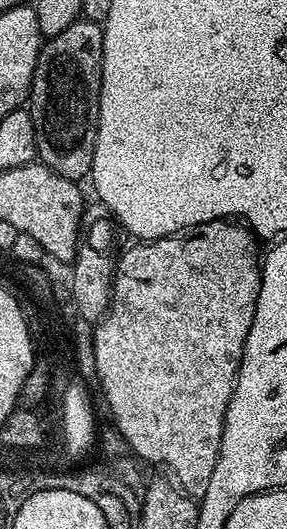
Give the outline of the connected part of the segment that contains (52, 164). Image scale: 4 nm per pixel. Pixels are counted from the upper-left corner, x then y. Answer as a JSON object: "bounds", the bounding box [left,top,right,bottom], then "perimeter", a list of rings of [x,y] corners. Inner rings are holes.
{"bounds":[29,17,103,181],"perimeter":[[[81,17],[69,29],[44,42],[31,82],[29,110],[35,126],[38,162],[61,177],[83,181],[91,174],[102,84],[103,29],[98,22]]]}

